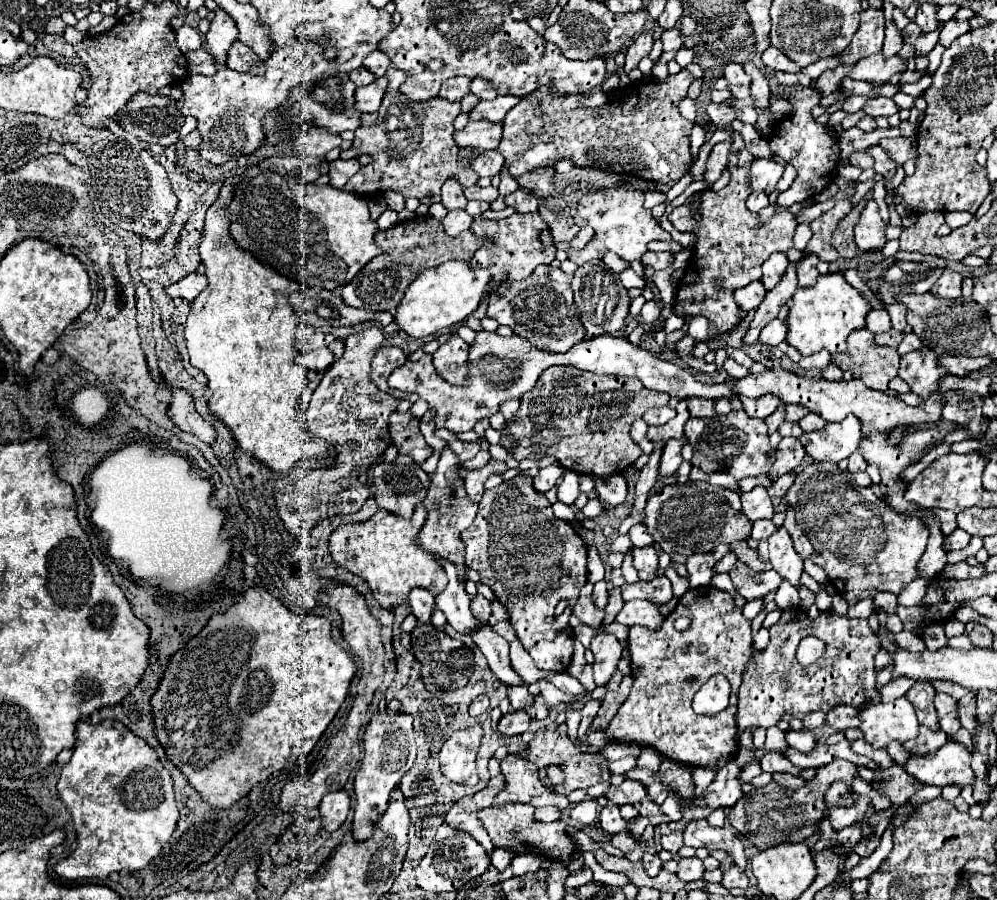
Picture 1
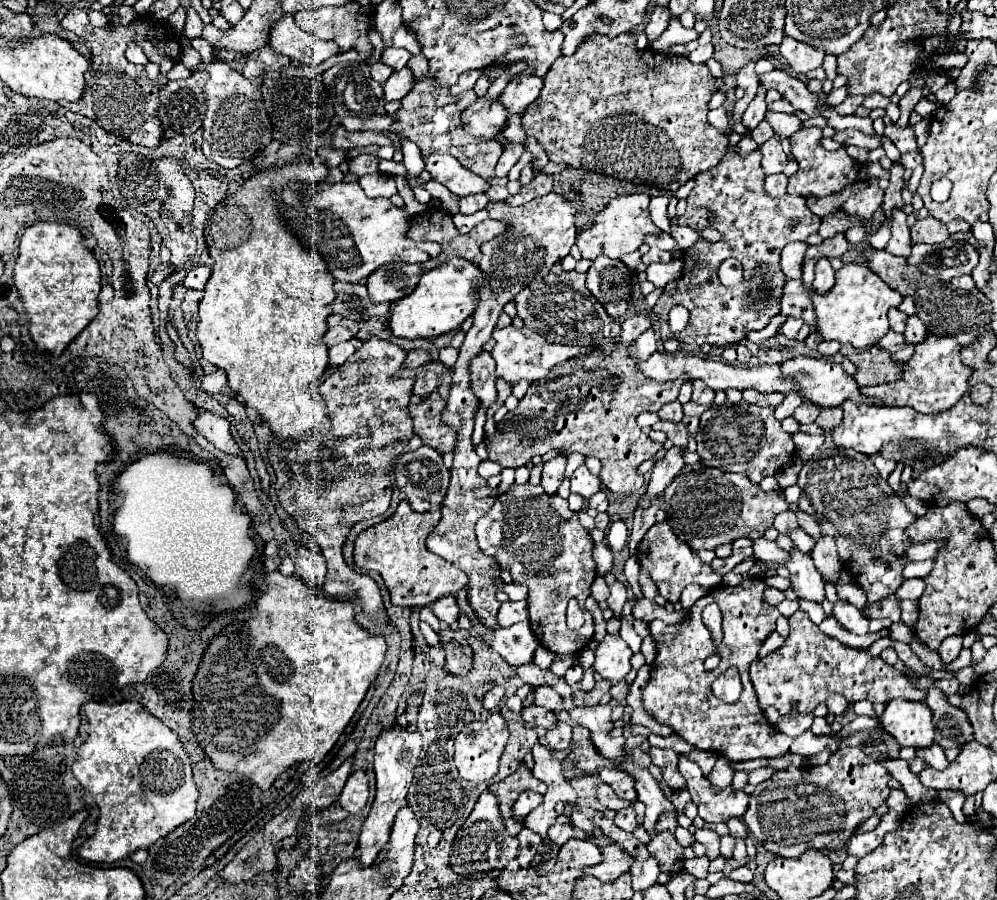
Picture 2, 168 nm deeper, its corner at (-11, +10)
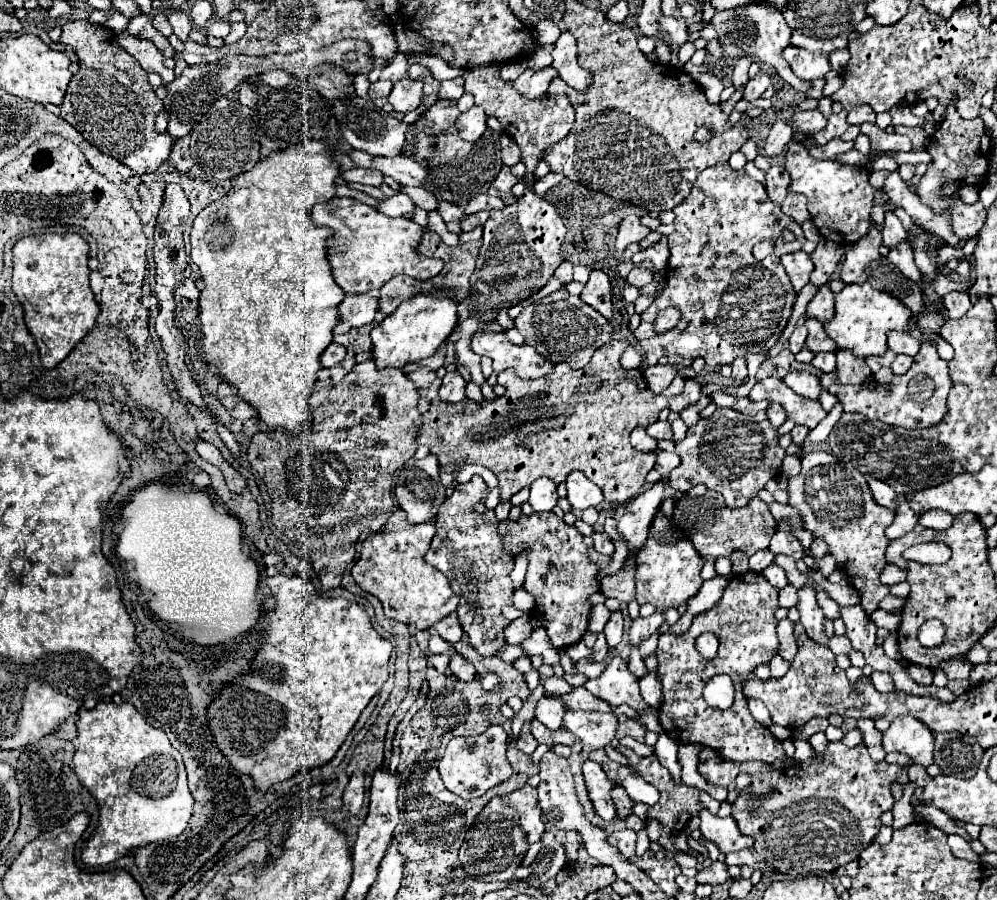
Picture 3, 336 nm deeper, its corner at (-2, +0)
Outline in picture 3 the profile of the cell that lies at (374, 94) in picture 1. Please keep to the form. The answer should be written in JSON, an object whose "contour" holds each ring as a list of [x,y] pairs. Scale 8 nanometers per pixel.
{"contour":[[[410,77],[400,79],[398,83],[394,83],[392,93],[388,95],[390,105],[400,113],[414,111],[422,103],[422,85],[422,81],[414,81]]]}

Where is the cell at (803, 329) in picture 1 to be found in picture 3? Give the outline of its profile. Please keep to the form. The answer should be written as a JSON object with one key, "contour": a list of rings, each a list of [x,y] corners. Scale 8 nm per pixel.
{"contour":[[[868,283],[846,285],[836,295],[836,315],[832,321],[824,323],[824,329],[830,335],[830,339],[834,339],[838,343],[840,349],[850,349],[858,357],[884,355],[888,349],[886,333],[888,331],[906,331],[912,317],[914,317],[914,313],[900,299],[886,295],[884,291],[878,291],[878,289],[870,287]]]}

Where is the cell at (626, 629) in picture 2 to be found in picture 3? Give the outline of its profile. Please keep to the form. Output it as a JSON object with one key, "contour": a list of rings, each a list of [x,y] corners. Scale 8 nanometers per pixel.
{"contour":[[[614,611],[610,621],[606,623],[606,629],[604,629],[610,649],[616,649],[616,645],[622,641],[622,631],[624,631],[624,617],[620,611]]]}

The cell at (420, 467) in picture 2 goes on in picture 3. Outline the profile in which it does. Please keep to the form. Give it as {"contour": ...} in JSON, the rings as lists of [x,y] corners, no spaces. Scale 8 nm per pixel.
{"contour":[[[428,455],[422,461],[406,463],[398,473],[396,499],[408,513],[410,523],[434,521],[446,499],[446,487],[440,481],[438,457]]]}

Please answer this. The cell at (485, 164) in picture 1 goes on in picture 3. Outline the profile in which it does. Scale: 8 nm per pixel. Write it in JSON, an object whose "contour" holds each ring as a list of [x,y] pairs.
{"contour":[[[502,167],[500,175],[494,179],[492,185],[494,185],[498,191],[502,191],[502,193],[510,193],[516,183],[518,183],[518,177],[514,177],[514,175],[510,173],[510,167]]]}

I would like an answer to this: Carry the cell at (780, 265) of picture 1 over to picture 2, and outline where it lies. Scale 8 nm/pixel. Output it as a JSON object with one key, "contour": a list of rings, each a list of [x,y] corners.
{"contour":[[[789,243],[785,245],[783,253],[781,253],[781,269],[787,277],[791,279],[801,279],[801,263],[803,263],[803,255],[805,255],[807,243]]]}

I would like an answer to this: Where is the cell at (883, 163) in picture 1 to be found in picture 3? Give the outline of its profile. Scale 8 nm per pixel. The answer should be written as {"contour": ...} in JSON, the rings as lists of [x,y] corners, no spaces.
{"contour":[[[872,225],[870,231],[868,231],[868,235],[866,235],[864,239],[860,239],[860,241],[854,243],[854,245],[848,245],[848,247],[846,247],[846,253],[844,253],[844,263],[842,263],[842,281],[844,281],[846,285],[850,285],[850,283],[862,285],[862,283],[868,281],[874,289],[892,293],[894,297],[898,297],[900,301],[904,301],[914,313],[918,313],[918,311],[922,309],[922,291],[920,291],[920,285],[914,283],[914,281],[910,281],[910,279],[906,279],[906,277],[898,271],[898,267],[894,267],[894,265],[890,263],[888,257],[882,257],[882,255],[878,253],[880,243],[882,243],[882,235],[880,235],[880,231],[876,229],[876,225]]]}

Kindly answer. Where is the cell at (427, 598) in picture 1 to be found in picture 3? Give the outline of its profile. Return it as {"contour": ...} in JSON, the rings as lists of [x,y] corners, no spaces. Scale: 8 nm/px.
{"contour":[[[456,613],[444,617],[440,623],[434,625],[434,629],[436,629],[438,635],[440,635],[444,641],[448,641],[448,643],[458,643],[458,641],[464,639],[464,631],[462,631],[462,627],[460,627],[460,623],[458,623],[458,619],[456,619]]]}

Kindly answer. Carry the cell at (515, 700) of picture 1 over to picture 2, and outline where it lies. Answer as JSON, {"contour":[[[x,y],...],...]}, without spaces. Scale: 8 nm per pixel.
{"contour":[[[539,685],[539,689],[533,689],[533,695],[535,695],[535,705],[539,707],[545,707],[549,711],[555,711],[561,707],[563,699],[547,685]]]}

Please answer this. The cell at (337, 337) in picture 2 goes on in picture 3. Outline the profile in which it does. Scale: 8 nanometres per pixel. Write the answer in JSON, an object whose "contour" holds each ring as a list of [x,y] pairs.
{"contour":[[[330,343],[330,345],[322,351],[322,355],[320,355],[320,365],[322,365],[322,367],[334,367],[334,365],[338,365],[344,357],[346,357],[346,347],[342,347],[342,345],[338,345],[338,343]]]}

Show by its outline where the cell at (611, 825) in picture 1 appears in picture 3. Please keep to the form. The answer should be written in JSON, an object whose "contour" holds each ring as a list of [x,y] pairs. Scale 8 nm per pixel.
{"contour":[[[622,829],[622,831],[614,831],[608,835],[608,843],[614,845],[618,849],[620,855],[624,857],[632,857],[636,851],[636,833],[632,829]]]}

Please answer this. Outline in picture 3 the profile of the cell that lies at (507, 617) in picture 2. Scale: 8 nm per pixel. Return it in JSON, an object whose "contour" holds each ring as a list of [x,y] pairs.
{"contour":[[[524,615],[506,627],[506,641],[510,645],[520,645],[524,639],[530,637],[530,633],[532,633],[532,625],[530,625],[528,617]]]}

